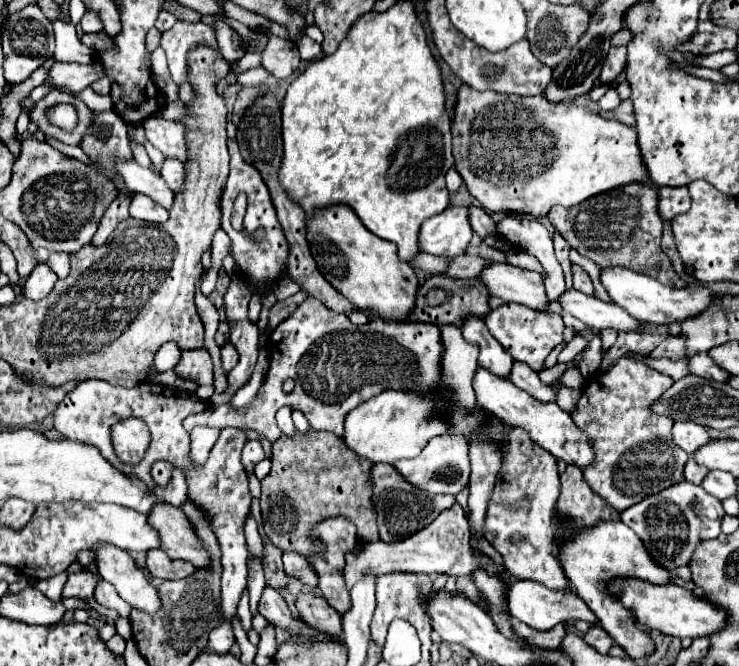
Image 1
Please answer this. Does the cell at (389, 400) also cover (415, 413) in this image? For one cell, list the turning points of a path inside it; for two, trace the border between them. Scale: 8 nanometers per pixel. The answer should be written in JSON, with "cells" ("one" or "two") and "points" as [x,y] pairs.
{"cells":"one","points":[[402,404]]}

